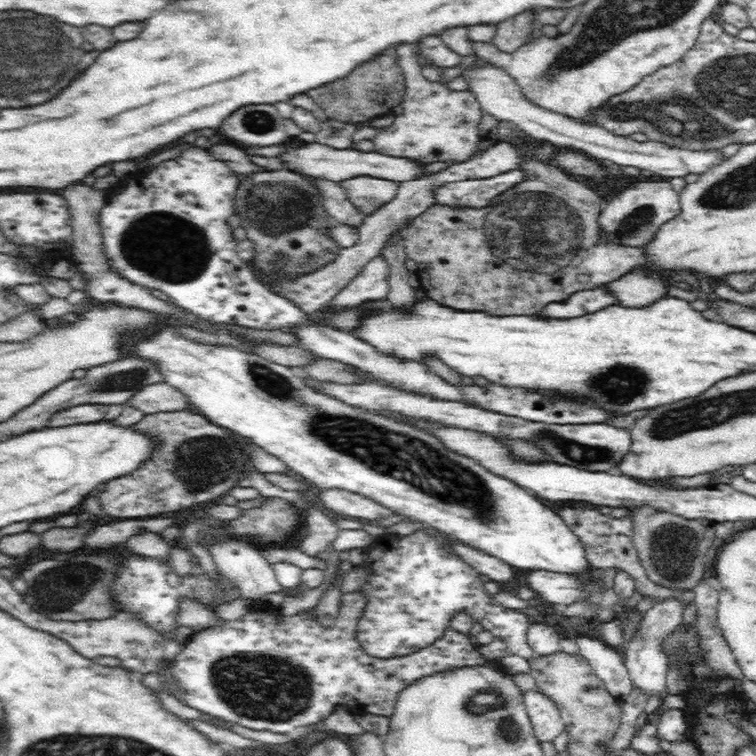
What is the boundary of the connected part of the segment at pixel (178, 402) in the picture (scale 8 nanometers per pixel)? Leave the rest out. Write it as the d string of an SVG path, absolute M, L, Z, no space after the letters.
M160 382L142 388L136 396L132 396L125 404L136 405L142 409L144 414L156 414L162 412L184 412L190 411L192 401L186 395L186 391L170 385L170 383Z

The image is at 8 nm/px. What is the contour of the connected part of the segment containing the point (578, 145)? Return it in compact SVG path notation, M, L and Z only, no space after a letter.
M477 57L468 68L460 72L459 78L463 78L467 84L467 90L473 92L478 99L481 109L494 116L500 123L510 123L514 128L524 133L528 139L547 141L559 148L572 148L588 153L591 157L602 160L610 160L614 164L622 166L634 166L639 170L650 170L652 174L664 178L680 178L686 174L699 174L706 172L713 164L724 160L720 150L708 150L708 152L692 152L670 148L661 142L635 142L628 137L618 137L600 126L582 125L582 123L554 114L545 112L523 99L518 85L501 68L488 63L485 59Z

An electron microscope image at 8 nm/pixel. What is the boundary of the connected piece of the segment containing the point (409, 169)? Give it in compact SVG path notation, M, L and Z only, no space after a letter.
M318 142L311 144L305 144L297 148L287 148L285 150L284 156L280 158L282 164L287 170L290 171L300 171L300 174L308 175L309 177L316 177L317 179L326 179L339 183L343 180L348 180L349 178L371 176L372 178L384 179L392 182L412 182L412 180L420 180L420 178L428 178L432 175L432 172L428 174L426 168L424 168L424 163L420 161L415 161L411 158L393 157L384 154L378 154L374 151L359 151L356 148L346 149L335 149L331 146L324 146Z

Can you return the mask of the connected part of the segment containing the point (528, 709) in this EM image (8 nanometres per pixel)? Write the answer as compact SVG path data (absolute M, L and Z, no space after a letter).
M528 690L523 694L525 712L538 742L554 742L565 730L558 707L542 691Z

